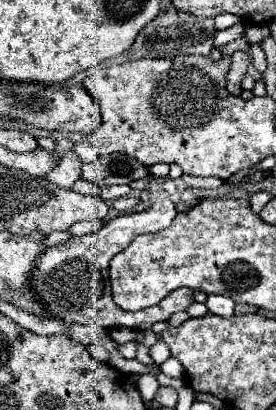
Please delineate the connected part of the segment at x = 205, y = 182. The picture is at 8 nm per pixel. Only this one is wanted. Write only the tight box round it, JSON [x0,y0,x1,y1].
[181,174,223,188]

